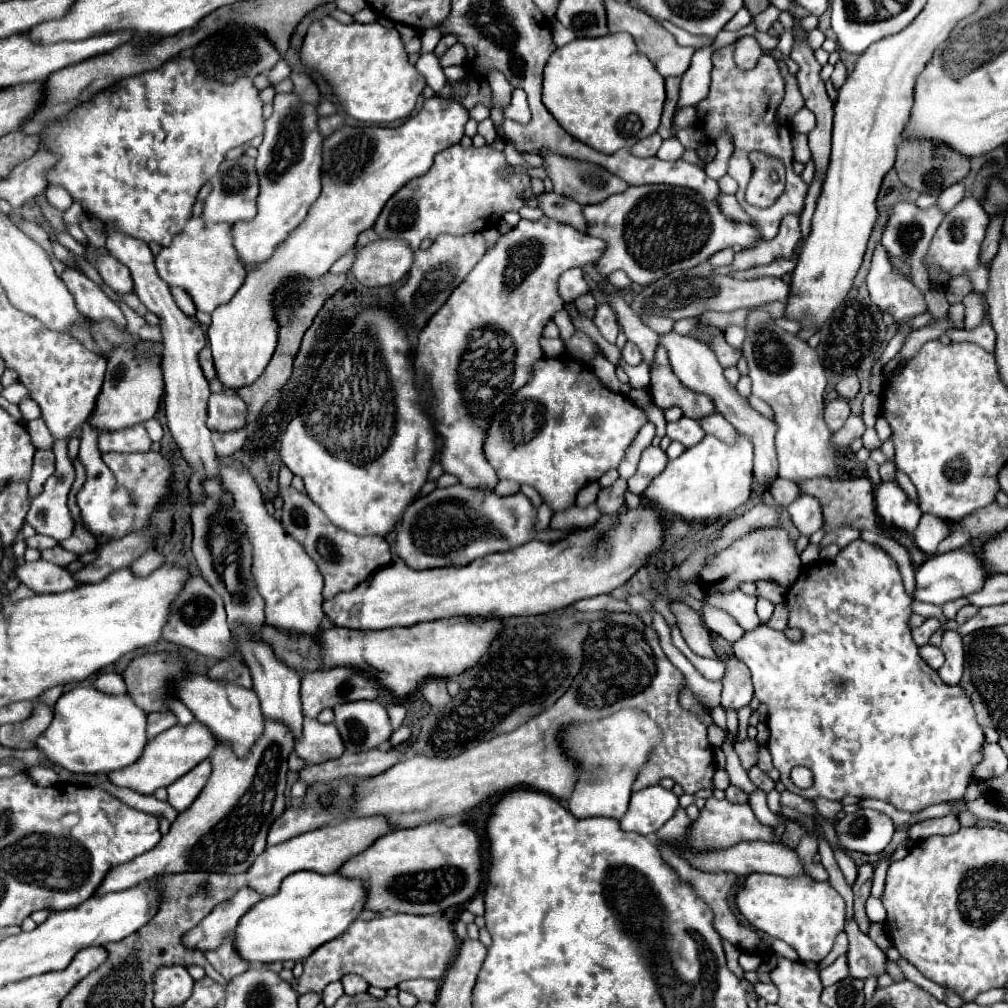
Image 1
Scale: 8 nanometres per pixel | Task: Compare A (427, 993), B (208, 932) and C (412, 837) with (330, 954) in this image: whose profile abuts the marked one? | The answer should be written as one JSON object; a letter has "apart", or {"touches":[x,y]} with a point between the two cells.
{"A":{"touches":[419,978]},"B":"apart","C":{"touches":[410,913]}}

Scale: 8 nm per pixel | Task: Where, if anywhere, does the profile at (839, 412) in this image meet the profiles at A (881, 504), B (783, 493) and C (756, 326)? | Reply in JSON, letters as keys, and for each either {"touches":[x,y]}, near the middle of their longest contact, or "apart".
{"A":"apart","B":"apart","C":{"touches":[824,419]}}

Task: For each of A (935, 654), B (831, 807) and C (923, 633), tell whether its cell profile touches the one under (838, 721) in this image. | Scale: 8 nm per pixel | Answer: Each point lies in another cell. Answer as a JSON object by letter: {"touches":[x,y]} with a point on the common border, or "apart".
{"A":{"touches":[924,660]},"B":{"touches":[827,799]},"C":{"touches":[913,640]}}

